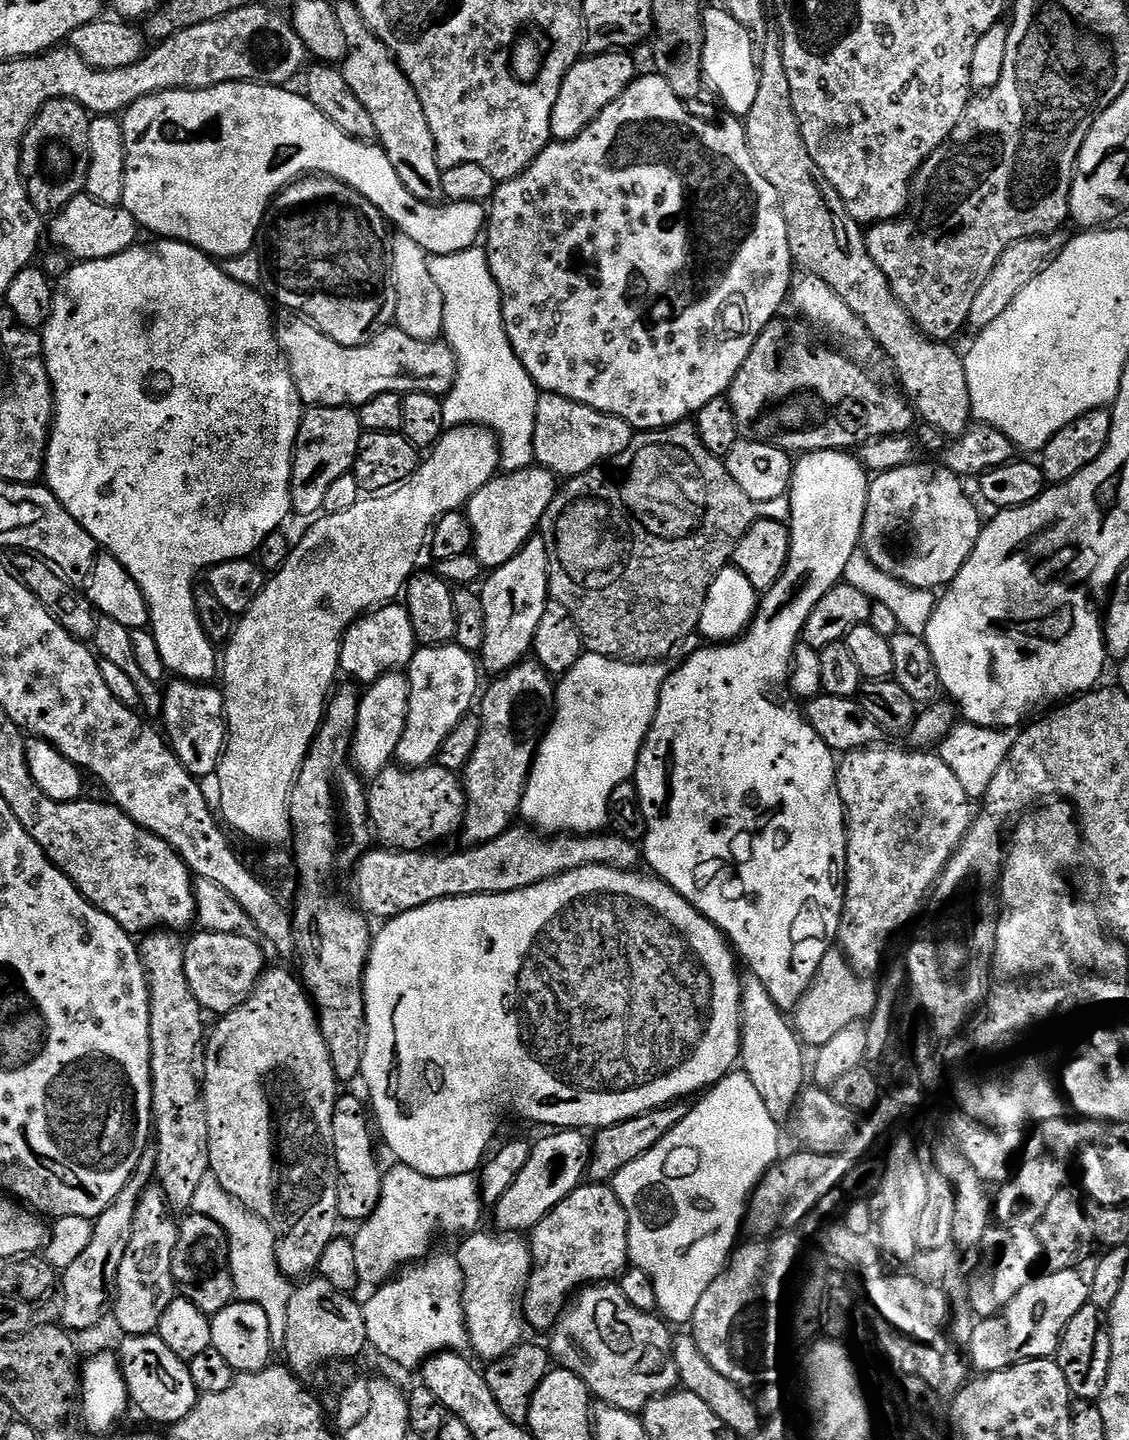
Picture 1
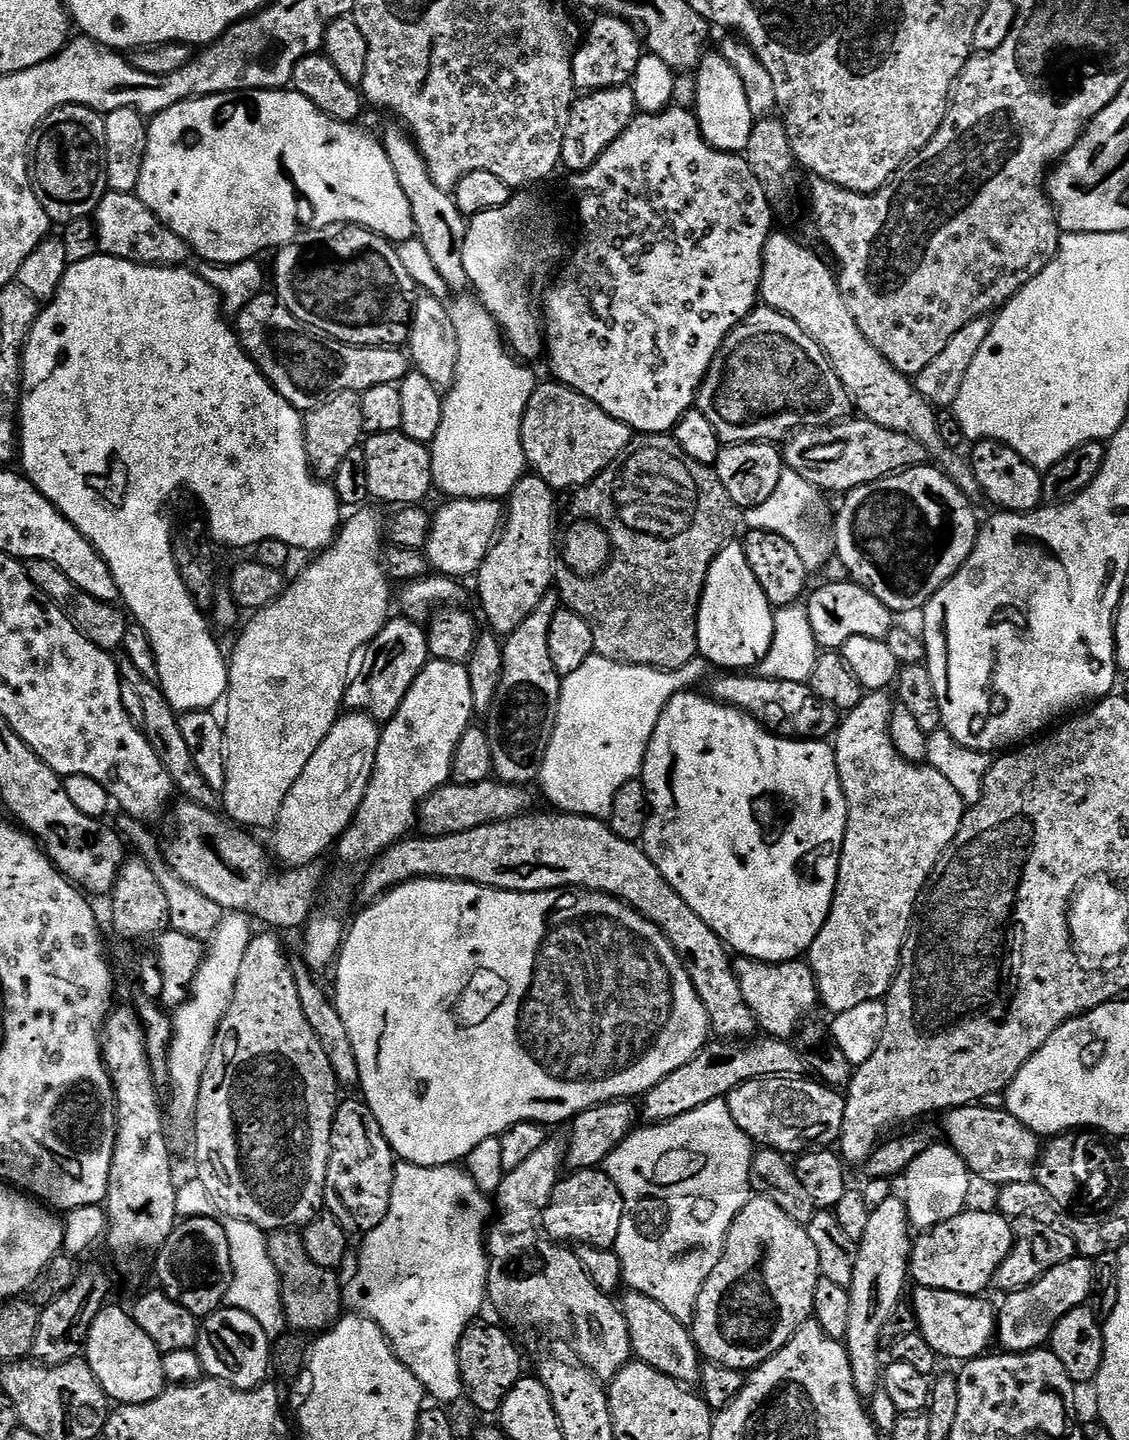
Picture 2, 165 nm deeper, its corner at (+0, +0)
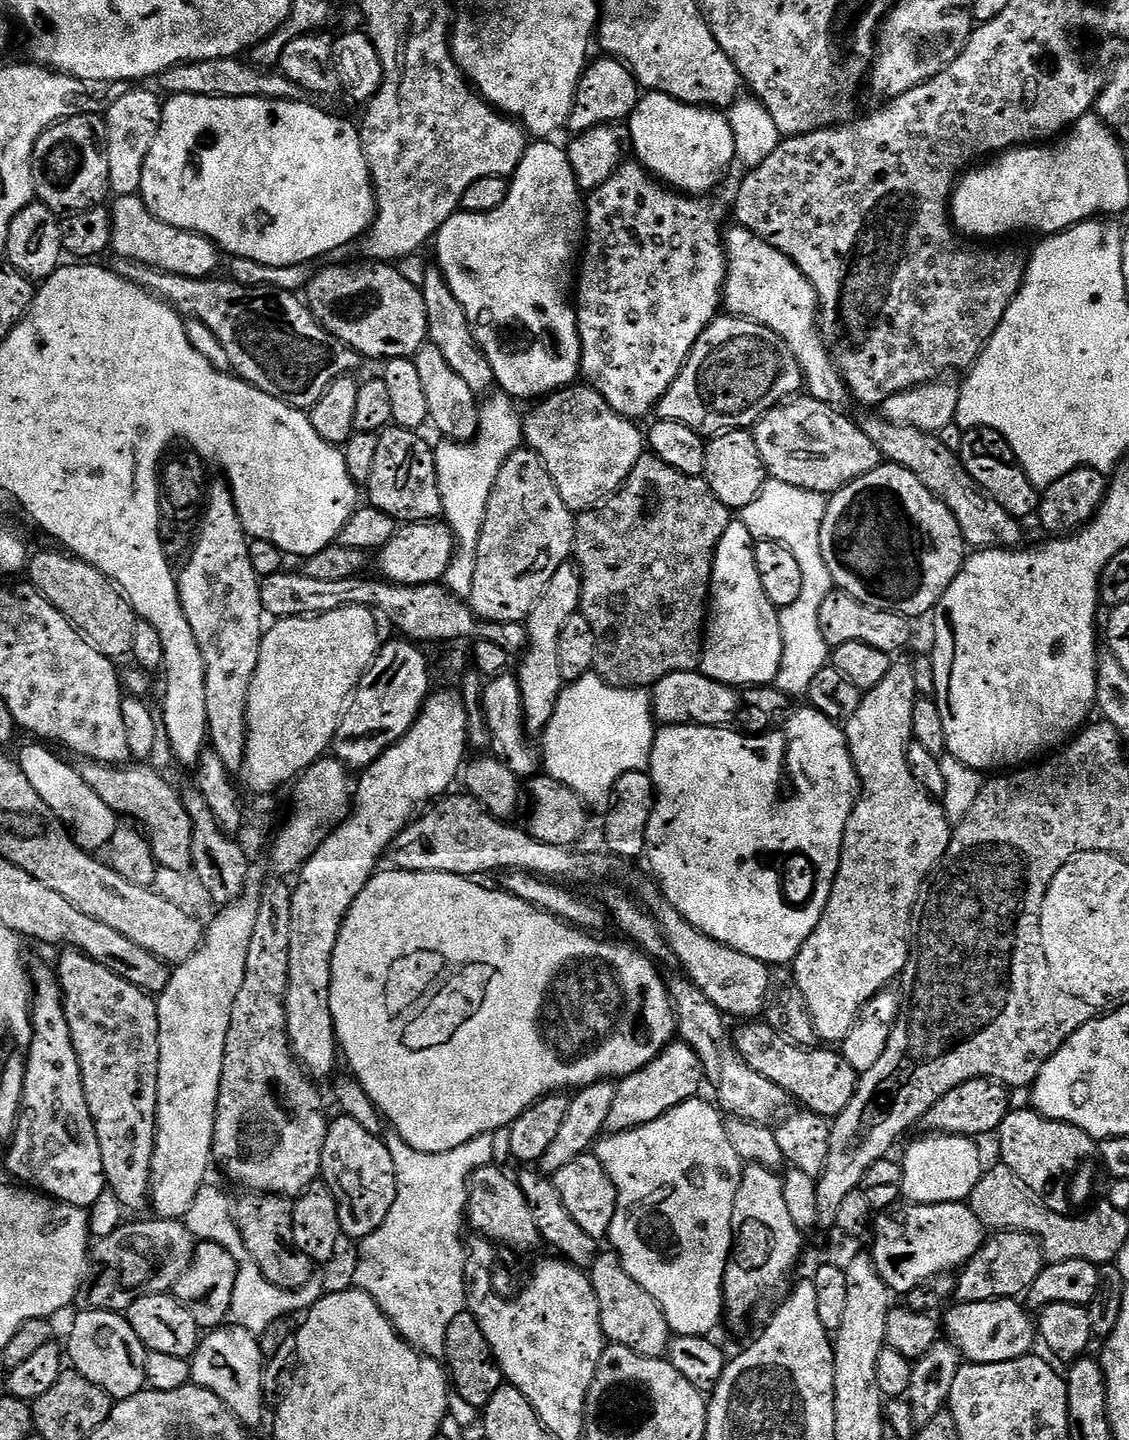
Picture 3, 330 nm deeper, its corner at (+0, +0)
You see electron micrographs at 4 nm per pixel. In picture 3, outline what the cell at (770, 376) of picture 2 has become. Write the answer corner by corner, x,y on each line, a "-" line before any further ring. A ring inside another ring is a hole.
731,314
717,315
708,329
694,342
690,358
682,366
674,386
656,405
655,415
662,420
673,420
690,426
701,434
719,434
733,430
751,429
771,408
777,408
795,397
805,387
804,372
796,355
774,330
753,320

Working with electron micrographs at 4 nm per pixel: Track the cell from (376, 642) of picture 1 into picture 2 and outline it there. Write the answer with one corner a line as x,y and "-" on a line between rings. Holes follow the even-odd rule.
389,619
363,653
358,671
351,677
348,693
344,696
344,708
363,712
377,722
391,720
402,706
414,678
418,678
429,659
427,631
413,620

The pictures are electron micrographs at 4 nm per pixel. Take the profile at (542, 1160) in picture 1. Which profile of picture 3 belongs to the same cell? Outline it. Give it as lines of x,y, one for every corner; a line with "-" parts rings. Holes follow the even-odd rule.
673,1042
642,1070
623,1077
616,1084
614,1107
610,1109
607,1131
615,1134
629,1132
638,1126
646,1126
658,1118
662,1118
679,1104
695,1100
701,1095
700,1084
705,1083
704,1067
694,1054
692,1047
683,1042

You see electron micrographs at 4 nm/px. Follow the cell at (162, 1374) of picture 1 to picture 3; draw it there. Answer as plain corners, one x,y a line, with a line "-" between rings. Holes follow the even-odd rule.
80,1310
75,1313
76,1321
68,1332
66,1356
71,1367
82,1378
90,1378
94,1386
106,1390
113,1401
125,1400
134,1394
145,1391
146,1358
149,1350
134,1334
134,1326
130,1326
127,1315
118,1312
89,1312

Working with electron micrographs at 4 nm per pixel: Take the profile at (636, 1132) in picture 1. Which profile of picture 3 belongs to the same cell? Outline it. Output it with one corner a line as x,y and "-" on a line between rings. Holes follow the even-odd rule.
766,1022
741,1024
744,1025
734,1032
734,1043
740,1057
751,1068
758,1070
762,1078
770,1078
774,1086
788,1093
795,1103
797,1100
800,1103
797,1105
825,1118
840,1116
842,1110
850,1106
850,1098
854,1098
861,1073
850,1066
840,1050
833,1050
828,1046
803,1048
801,1044
790,1042
782,1034
778,1034
778,1030
774,1030

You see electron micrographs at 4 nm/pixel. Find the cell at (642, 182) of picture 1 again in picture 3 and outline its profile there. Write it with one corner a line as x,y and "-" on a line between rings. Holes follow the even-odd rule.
625,162
620,165
620,169
617,170
616,175
610,177
608,181
603,184
600,188
595,188
593,192
587,197
586,200
586,247
582,252
582,260
584,256
584,265
579,265
578,268
578,287
574,292
574,307
576,310
576,325
580,331
580,371
583,379
592,387
592,389
598,394
602,394
604,401
616,411
619,416
626,416
633,422
640,422
643,416
652,416
656,411
656,405
659,404
662,397
670,390
670,386
674,386
674,378
678,378
678,374
682,370
682,366
690,358
690,354
694,350
694,342
698,342
700,335
705,332
710,326
710,322
715,320
718,313
722,308
722,301
724,298
724,283
728,277
728,253
724,251
724,245
722,243
722,229
725,227
724,224
724,208
716,200
711,200
713,197
708,194
685,194
683,192
677,192
671,187
665,186
661,181
657,180
643,164
639,162

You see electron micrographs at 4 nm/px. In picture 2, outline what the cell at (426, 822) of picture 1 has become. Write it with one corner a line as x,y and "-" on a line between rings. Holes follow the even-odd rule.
489,778
477,784
444,784
434,794
430,794
420,804
418,828
426,836
449,836
466,830
474,830
483,824
493,824
499,820
509,820
525,815
532,804
532,796
527,787
506,784
503,780

